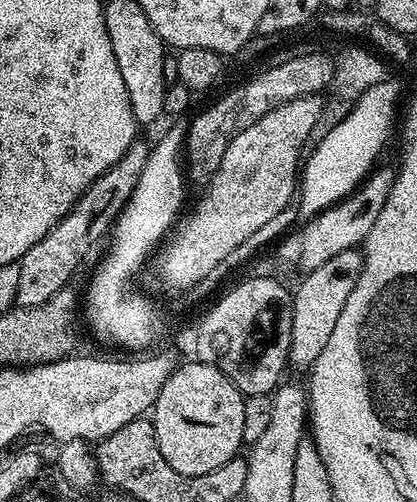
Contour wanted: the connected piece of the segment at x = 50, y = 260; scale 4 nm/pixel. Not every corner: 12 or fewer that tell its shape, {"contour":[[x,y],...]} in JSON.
{"contour":[[135,141],[17,264],[16,306],[51,301],[110,234],[147,164]]}

